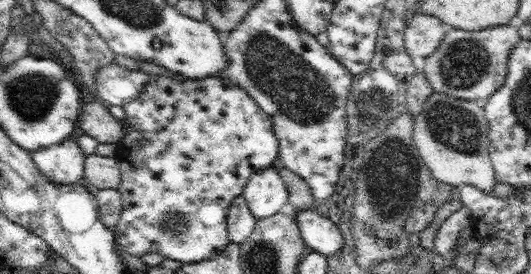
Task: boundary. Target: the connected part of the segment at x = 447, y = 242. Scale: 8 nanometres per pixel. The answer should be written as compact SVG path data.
M466 206L454 212L440 226L434 241L434 249L440 255L450 256L453 246L460 240L464 228L472 224L471 212Z

